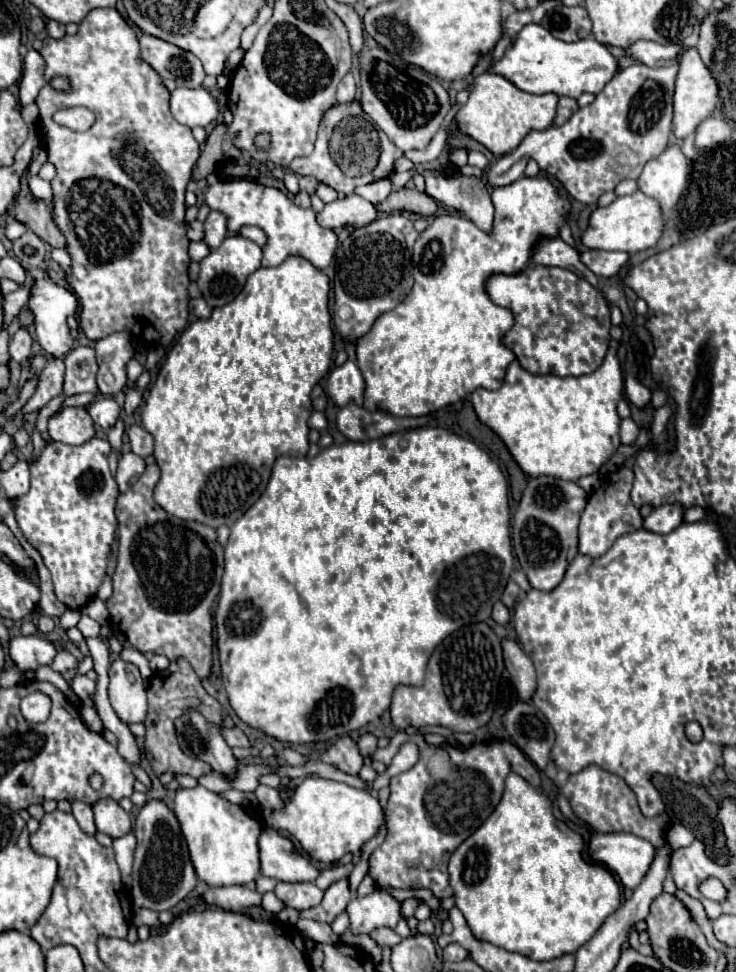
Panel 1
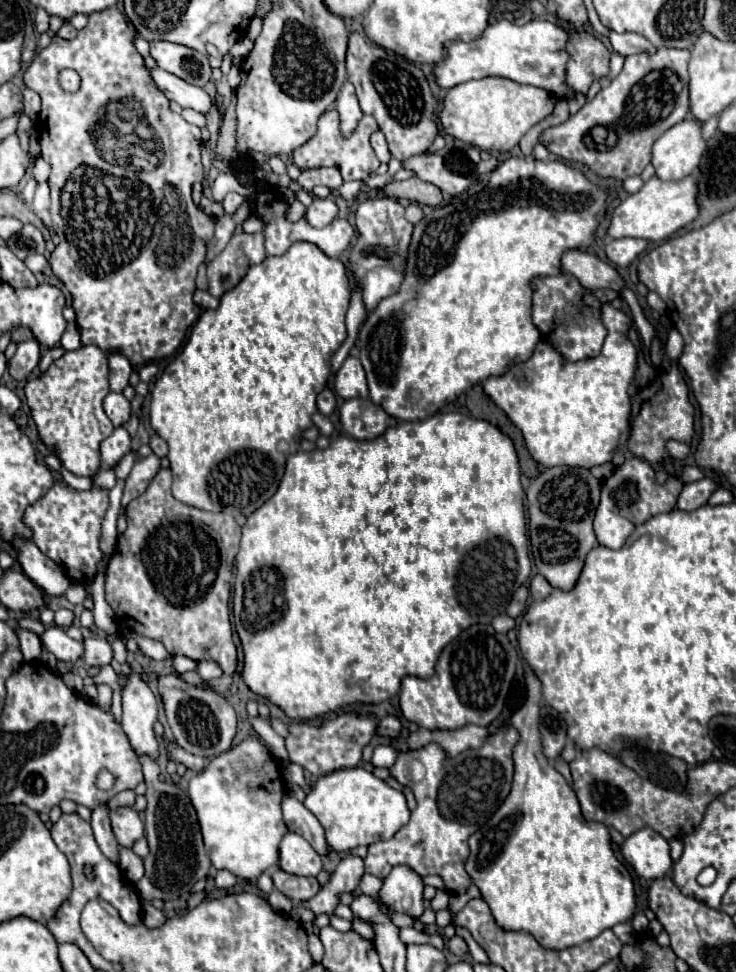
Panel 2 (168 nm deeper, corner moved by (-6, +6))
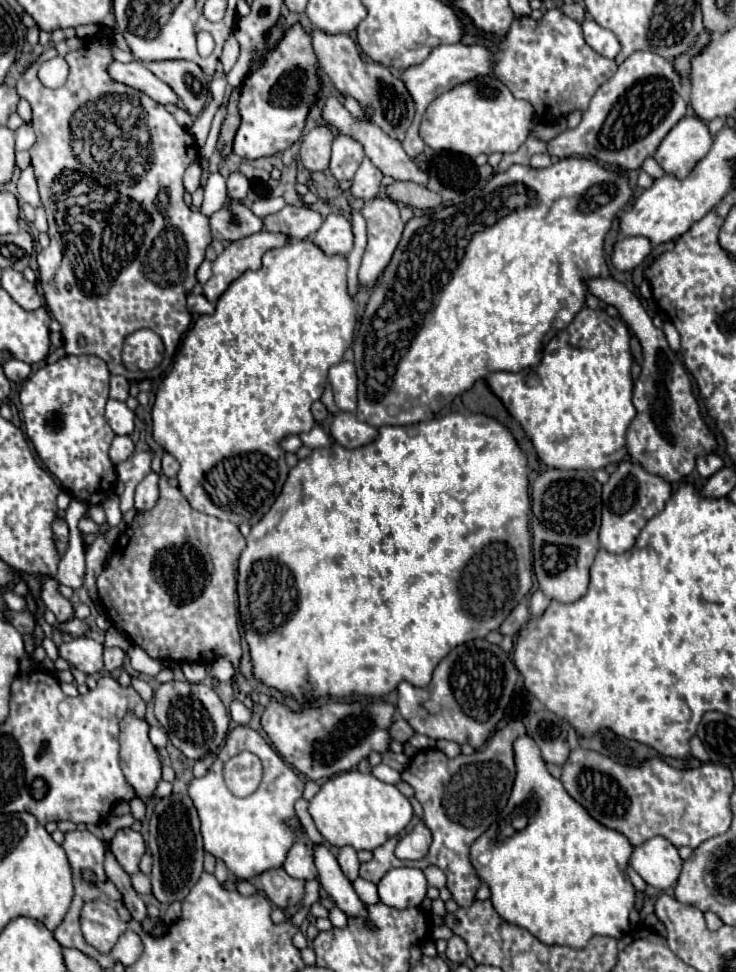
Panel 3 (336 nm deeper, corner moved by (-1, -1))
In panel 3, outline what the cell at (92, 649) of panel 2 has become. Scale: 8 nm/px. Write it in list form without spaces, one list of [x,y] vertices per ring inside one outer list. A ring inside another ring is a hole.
[[[110,647],[110,649],[106,649],[106,651],[104,651],[104,671],[106,671],[106,673],[112,673],[114,669],[122,667],[124,659],[126,659],[126,651],[124,651],[124,649],[120,649],[120,647]]]

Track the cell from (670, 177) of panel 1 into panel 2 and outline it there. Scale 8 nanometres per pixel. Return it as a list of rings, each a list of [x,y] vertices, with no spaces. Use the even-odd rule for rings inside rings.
[[[683,120],[679,124],[675,124],[653,144],[651,164],[655,168],[655,176],[661,180],[671,180],[671,182],[679,182],[683,178],[691,176],[695,172],[695,168],[699,166],[699,160],[701,160],[705,148],[707,148],[707,144],[701,138],[701,124],[697,120]]]

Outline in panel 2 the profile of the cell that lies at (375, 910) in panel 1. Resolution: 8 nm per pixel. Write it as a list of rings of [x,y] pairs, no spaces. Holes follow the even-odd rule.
[[[395,866],[391,874],[383,880],[383,886],[377,894],[377,902],[383,914],[401,912],[413,918],[423,912],[423,882],[421,876],[415,876],[409,868]]]

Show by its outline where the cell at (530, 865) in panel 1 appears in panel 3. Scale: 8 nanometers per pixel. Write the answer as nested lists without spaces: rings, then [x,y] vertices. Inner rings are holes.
[[[528,735],[516,739],[514,755],[516,755],[516,771],[518,773],[516,773],[516,781],[514,781],[508,805],[502,809],[502,813],[496,819],[496,823],[492,823],[490,829],[484,835],[480,835],[476,839],[476,843],[472,845],[472,865],[478,871],[478,877],[490,887],[490,891],[492,891],[490,901],[494,903],[494,909],[508,923],[526,927],[534,937],[538,937],[538,939],[542,939],[542,943],[550,943],[550,945],[566,945],[566,947],[578,949],[578,947],[584,947],[596,935],[608,935],[608,937],[616,937],[616,939],[622,937],[630,929],[628,913],[634,909],[634,901],[636,901],[636,889],[634,889],[634,885],[628,879],[628,861],[630,861],[630,855],[634,851],[632,843],[622,833],[618,833],[618,831],[598,823],[578,801],[574,801],[568,795],[568,791],[564,789],[562,781],[548,773],[548,769],[544,765],[544,759],[540,757],[540,751],[538,751],[538,745],[534,743],[534,739],[530,739]]]

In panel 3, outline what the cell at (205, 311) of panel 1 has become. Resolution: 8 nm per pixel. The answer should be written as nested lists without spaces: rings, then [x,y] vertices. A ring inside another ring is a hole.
[[[188,295],[188,311],[194,315],[212,315],[214,313],[214,305],[204,297],[204,295]]]

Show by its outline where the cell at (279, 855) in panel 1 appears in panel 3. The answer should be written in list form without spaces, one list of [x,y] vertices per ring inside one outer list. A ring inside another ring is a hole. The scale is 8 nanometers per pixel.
[[[296,841],[292,849],[288,851],[288,857],[284,861],[284,869],[294,879],[316,879],[318,869],[314,865],[314,849],[308,847],[304,841]]]

